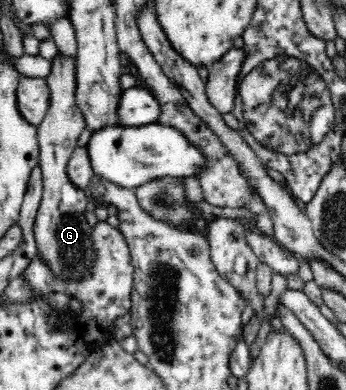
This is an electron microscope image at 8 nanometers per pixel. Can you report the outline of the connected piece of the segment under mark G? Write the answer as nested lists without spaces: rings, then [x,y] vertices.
[[[59,54],[51,63],[52,72],[47,78],[50,104],[44,120],[37,126],[40,149],[39,165],[42,169],[44,192],[32,231],[37,247],[36,258],[40,259],[43,264],[50,268],[50,271],[59,282],[69,282],[70,284],[70,282],[78,282],[78,280],[86,278],[90,274],[90,270],[94,270],[95,258],[98,257],[96,249],[94,249],[94,243],[92,243],[94,228],[87,222],[86,207],[90,200],[85,191],[70,183],[68,173],[66,173],[66,166],[68,166],[68,160],[76,148],[76,142],[78,142],[82,130],[88,128],[88,126],[85,123],[83,112],[75,101],[76,63],[74,59],[65,58]]]

